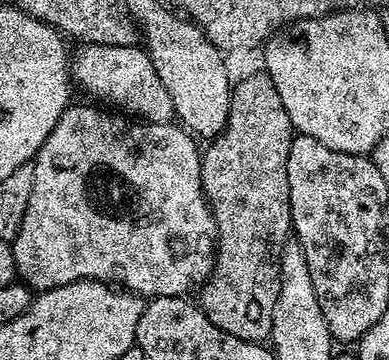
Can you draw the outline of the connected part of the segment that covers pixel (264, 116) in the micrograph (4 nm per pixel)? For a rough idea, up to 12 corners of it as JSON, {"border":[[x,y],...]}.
{"border":[[234,82],[201,153],[217,244],[197,304],[266,342],[292,234],[289,111]]}

